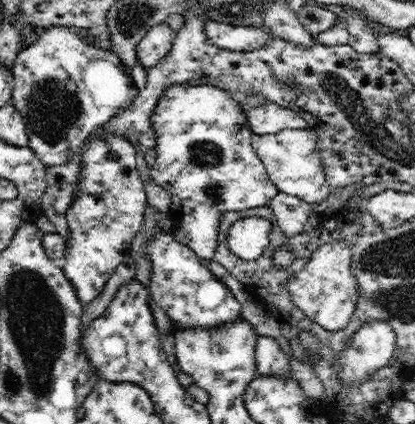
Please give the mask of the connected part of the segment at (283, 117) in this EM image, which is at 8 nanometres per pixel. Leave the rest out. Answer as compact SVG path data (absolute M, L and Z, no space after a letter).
M270 101L243 113L247 115L252 131L257 134L281 134L285 128L307 127L306 120L298 112Z

